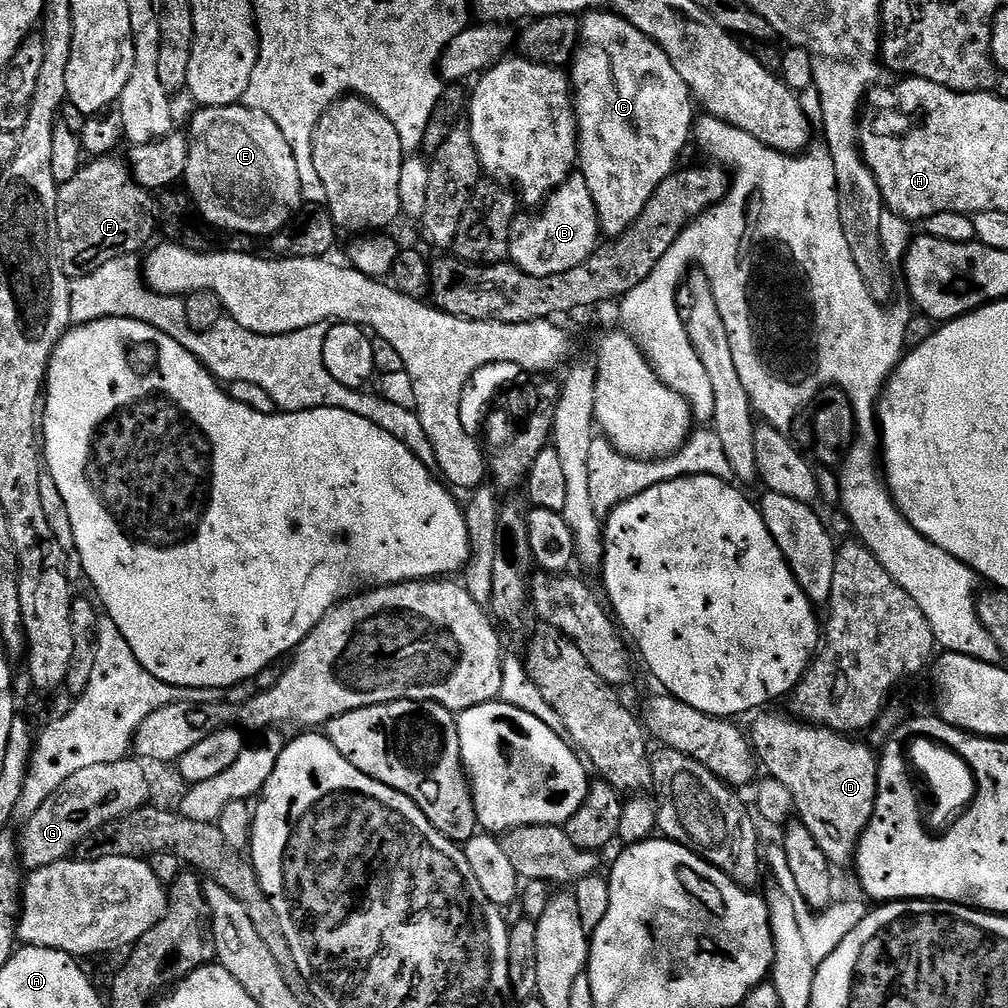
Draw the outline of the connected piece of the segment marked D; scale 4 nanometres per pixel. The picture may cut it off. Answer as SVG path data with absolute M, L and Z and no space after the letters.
M791 715L785 716L764 716L756 725L753 726L752 732L750 728L750 739L752 741L753 749L758 757L759 763L762 765L769 777L778 782L782 782L782 786L786 786L786 790L790 790L790 794L794 798L797 817L799 821L806 826L810 834L814 835L814 840L818 846L822 846L822 854L826 854L826 858L833 866L840 866L840 864L851 865L857 856L857 849L860 847L860 839L866 830L870 818L874 814L874 806L877 800L877 778L879 776L879 761L876 754L872 754L871 750L862 745L856 744L846 737L843 733L830 731L828 728L817 728L811 724L803 723Z

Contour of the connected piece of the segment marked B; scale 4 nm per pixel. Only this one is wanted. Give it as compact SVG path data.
M573 174L568 177L567 182L552 193L550 199L543 205L541 214L537 220L532 220L525 230L523 240L520 234L513 235L510 242L508 255L511 263L521 268L526 274L534 278L546 278L547 276L561 276L566 270L574 270L574 266L582 266L596 253L602 244L602 233L600 231L600 215L594 206L594 198L586 186L583 175Z

